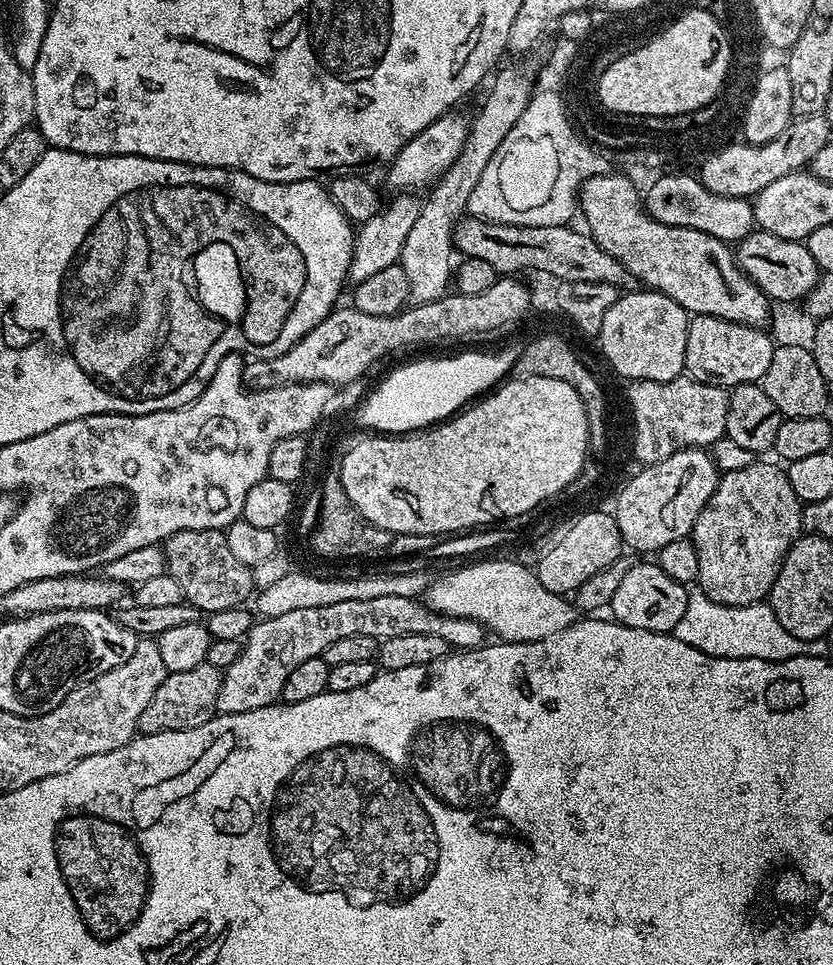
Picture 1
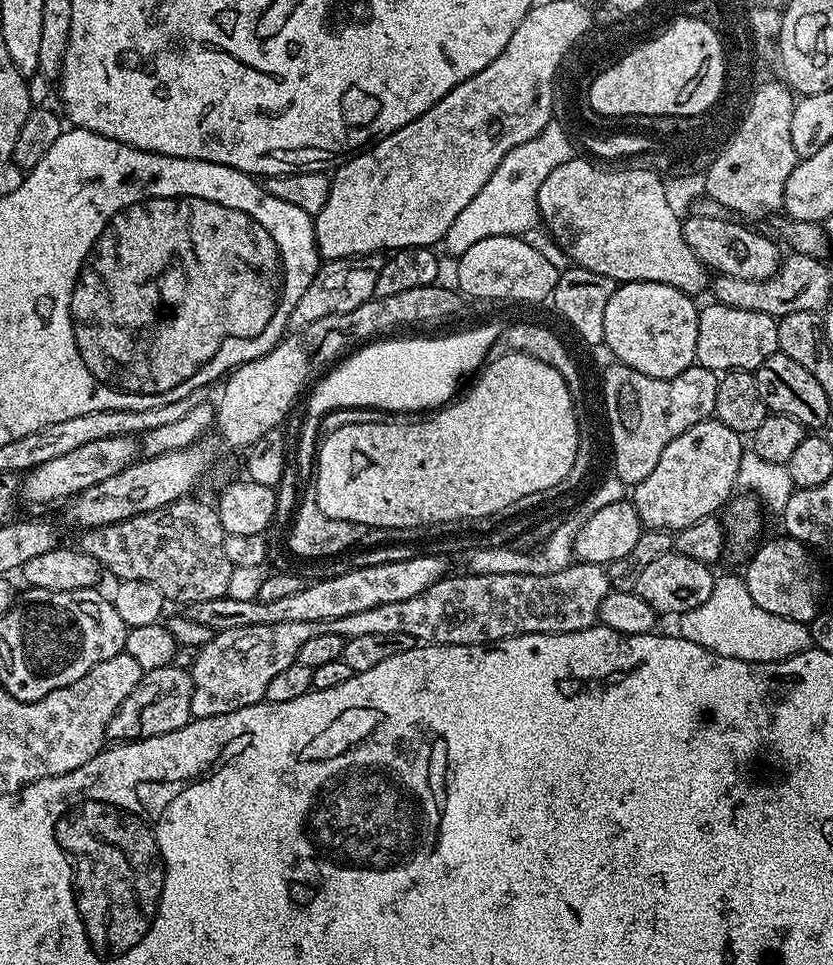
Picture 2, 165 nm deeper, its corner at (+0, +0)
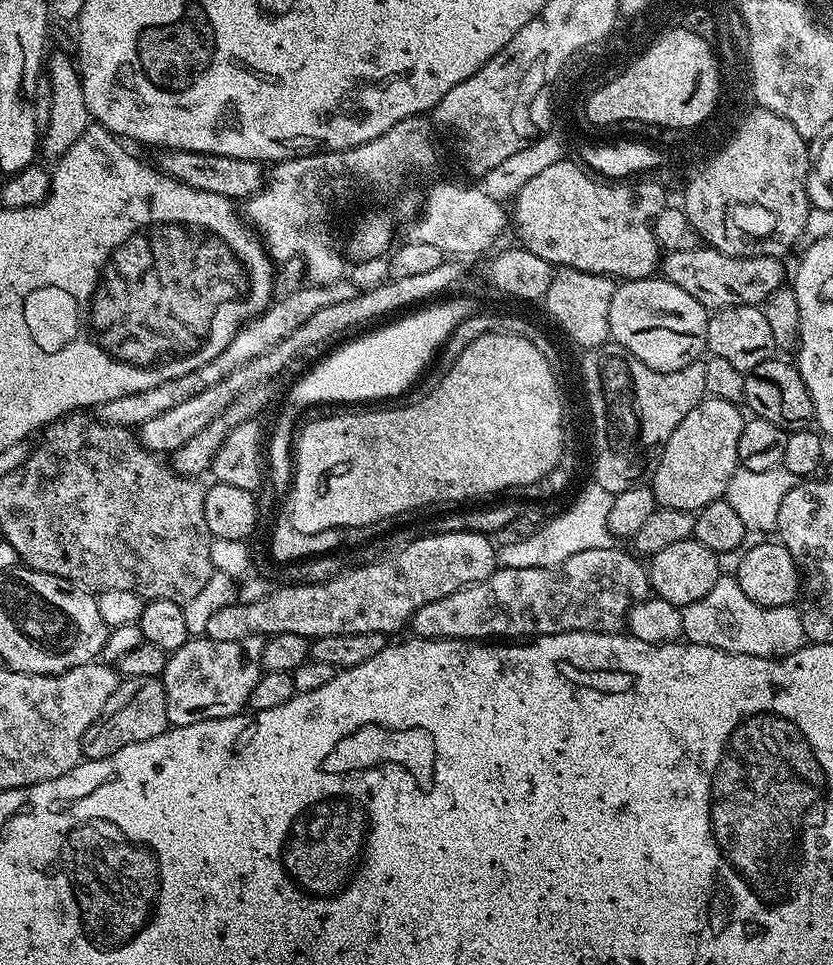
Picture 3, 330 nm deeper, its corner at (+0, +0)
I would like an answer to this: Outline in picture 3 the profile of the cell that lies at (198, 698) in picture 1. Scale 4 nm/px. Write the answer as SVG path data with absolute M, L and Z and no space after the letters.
M161 677L124 678L119 686L110 694L102 714L86 730L82 738L82 756L84 760L106 758L117 752L122 746L130 746L134 742L146 742L146 738L154 738L169 727L166 718L166 690Z

